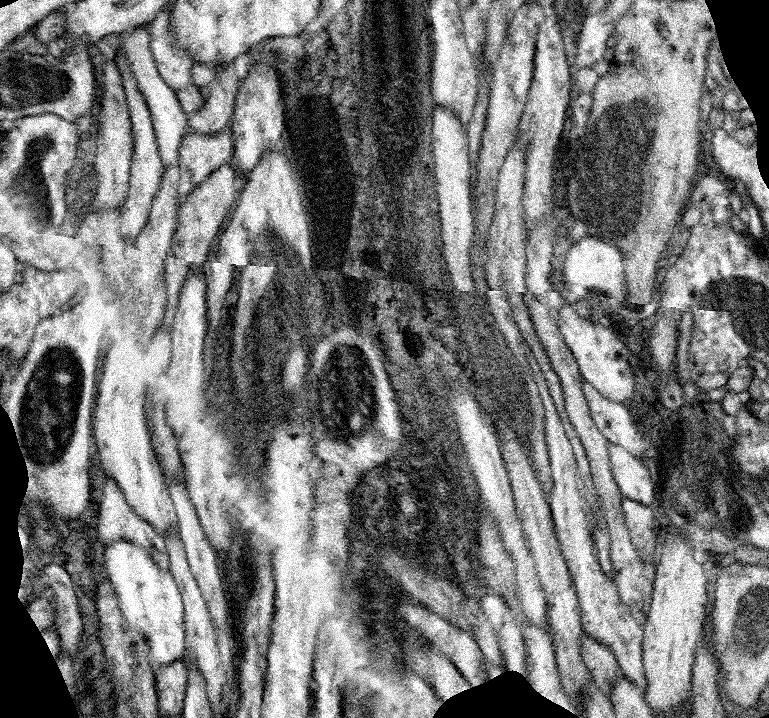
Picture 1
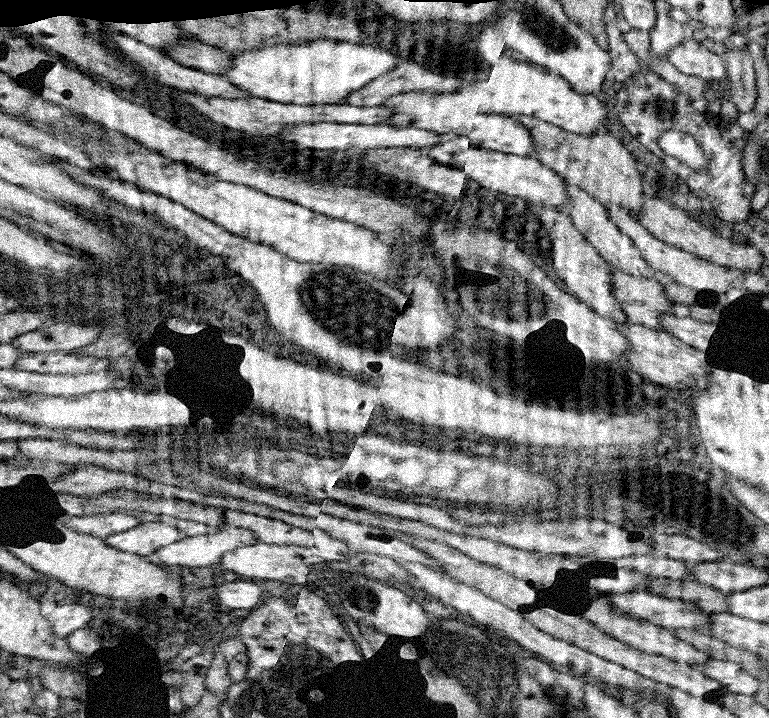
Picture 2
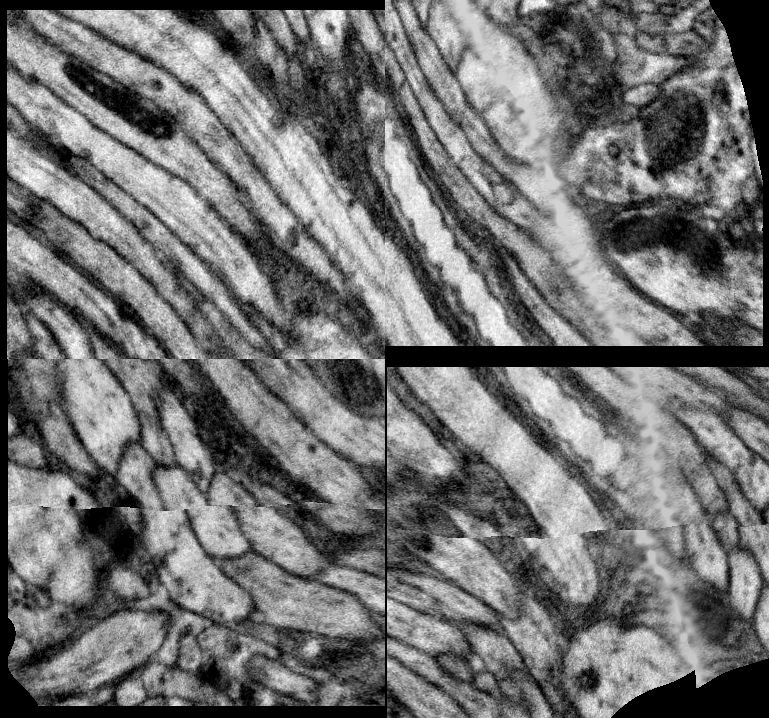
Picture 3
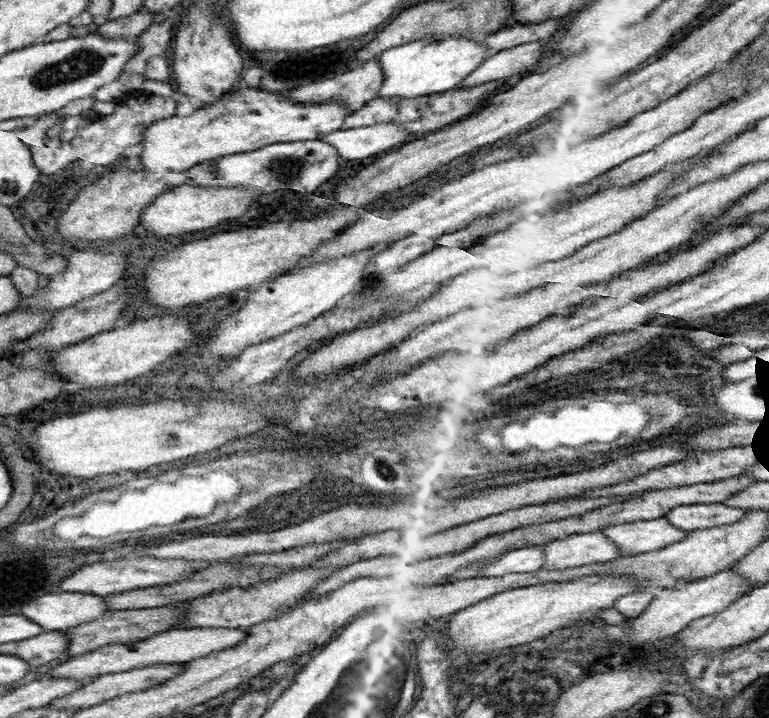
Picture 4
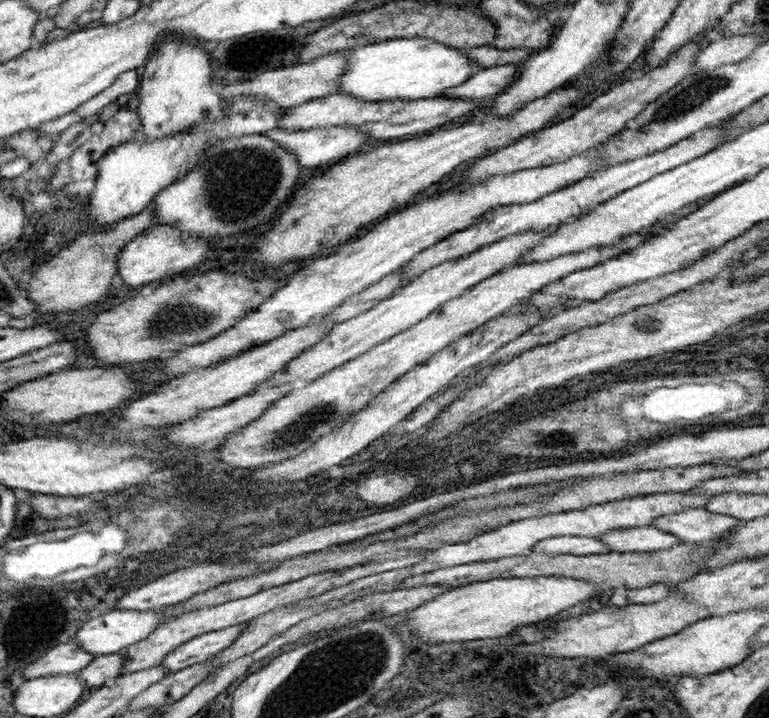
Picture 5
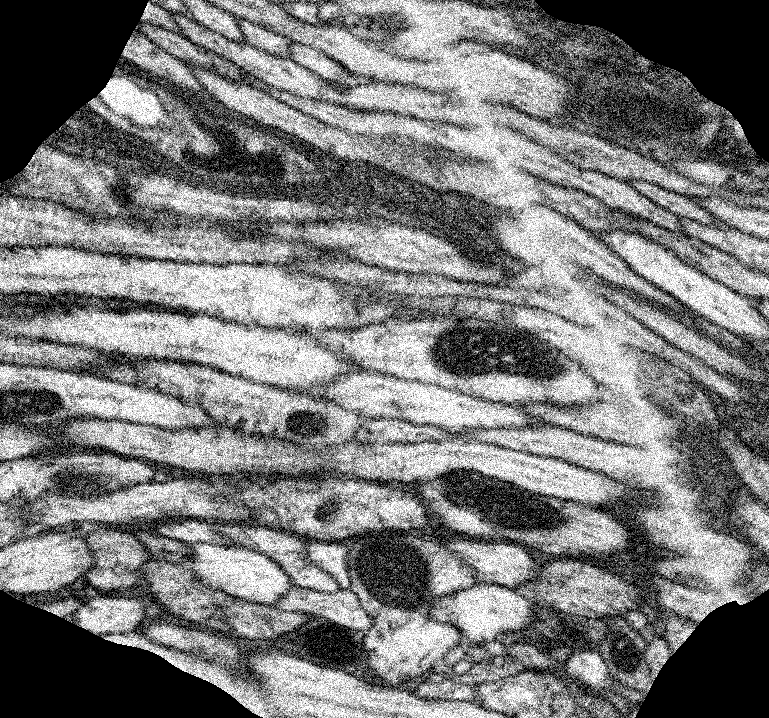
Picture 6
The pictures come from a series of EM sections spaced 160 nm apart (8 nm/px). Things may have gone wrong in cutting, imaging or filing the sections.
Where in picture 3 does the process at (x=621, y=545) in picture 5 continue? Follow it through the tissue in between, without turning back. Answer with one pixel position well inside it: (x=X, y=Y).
(x=480, y=84)

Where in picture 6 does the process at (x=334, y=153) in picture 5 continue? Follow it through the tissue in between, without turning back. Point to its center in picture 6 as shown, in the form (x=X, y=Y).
(x=331, y=558)

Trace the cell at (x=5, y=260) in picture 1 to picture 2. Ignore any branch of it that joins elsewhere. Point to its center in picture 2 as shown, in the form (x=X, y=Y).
(x=638, y=11)

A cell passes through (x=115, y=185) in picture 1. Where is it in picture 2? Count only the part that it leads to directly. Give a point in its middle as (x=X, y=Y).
(x=665, y=223)

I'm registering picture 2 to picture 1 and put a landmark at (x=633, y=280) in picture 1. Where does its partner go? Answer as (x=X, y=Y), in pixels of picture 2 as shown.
(x=359, y=619)

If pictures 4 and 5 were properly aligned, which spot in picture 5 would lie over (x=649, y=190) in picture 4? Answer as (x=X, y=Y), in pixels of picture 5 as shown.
(x=643, y=189)

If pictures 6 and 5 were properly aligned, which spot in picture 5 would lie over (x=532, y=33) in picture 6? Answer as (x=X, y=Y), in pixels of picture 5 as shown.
(x=437, y=680)

